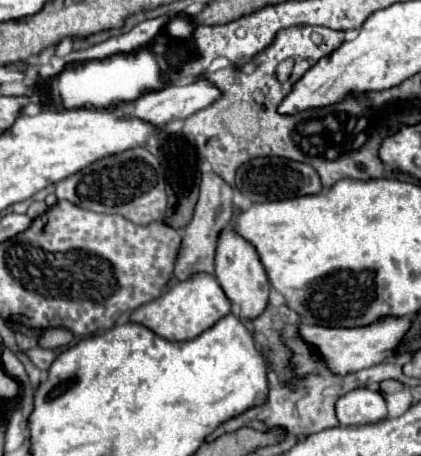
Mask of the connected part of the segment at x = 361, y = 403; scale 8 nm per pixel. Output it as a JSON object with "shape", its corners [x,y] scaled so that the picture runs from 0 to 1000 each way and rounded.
{"shape":[[[846,851],[798,882],[798,908],[812,934],[893,930],[922,912],[917,877],[903,860],[879,851]]]}

